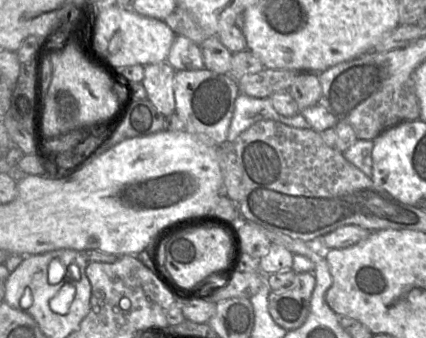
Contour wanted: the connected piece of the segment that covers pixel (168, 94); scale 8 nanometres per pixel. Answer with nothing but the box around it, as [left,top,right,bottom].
[142,62,176,116]

